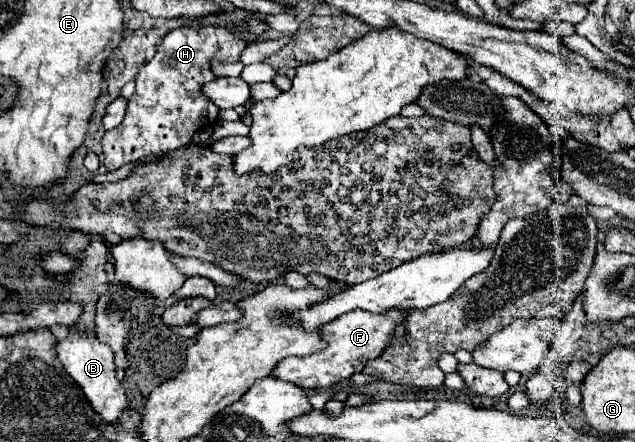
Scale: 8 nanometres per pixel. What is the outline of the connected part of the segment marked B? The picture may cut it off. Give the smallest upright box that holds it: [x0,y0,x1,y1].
[56,331,130,423]

